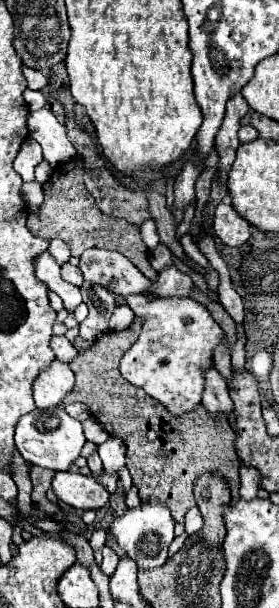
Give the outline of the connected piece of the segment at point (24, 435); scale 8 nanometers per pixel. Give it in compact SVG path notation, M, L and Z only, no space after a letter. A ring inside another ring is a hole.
M46 408L46 410L34 410L16 424L16 448L22 454L22 458L28 464L50 468L50 470L70 470L72 462L80 456L80 450L86 442L82 422L68 416L64 408Z

